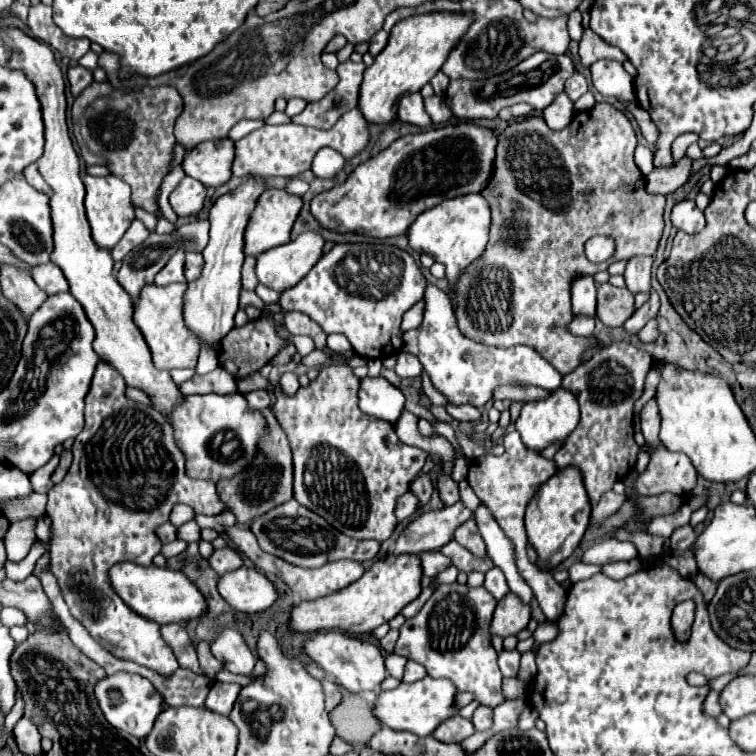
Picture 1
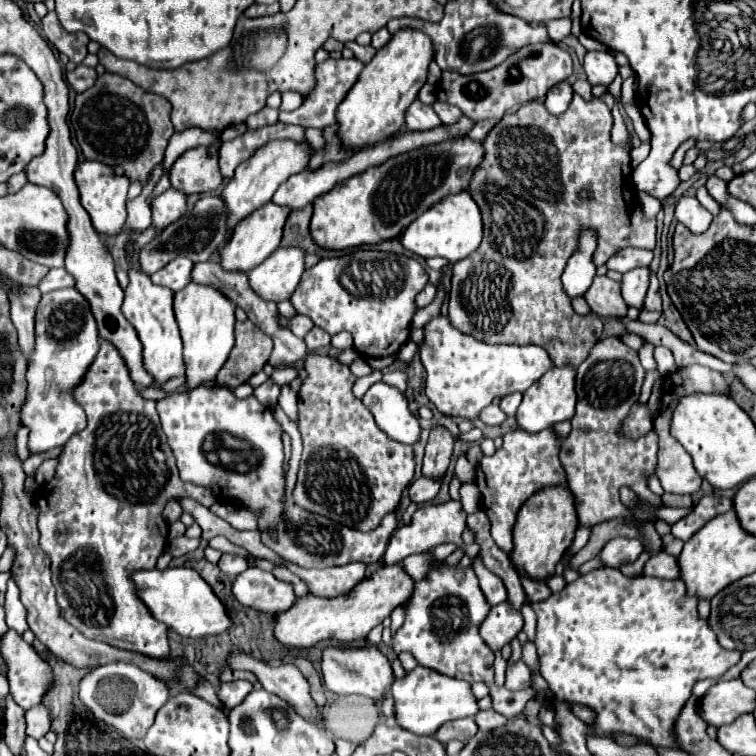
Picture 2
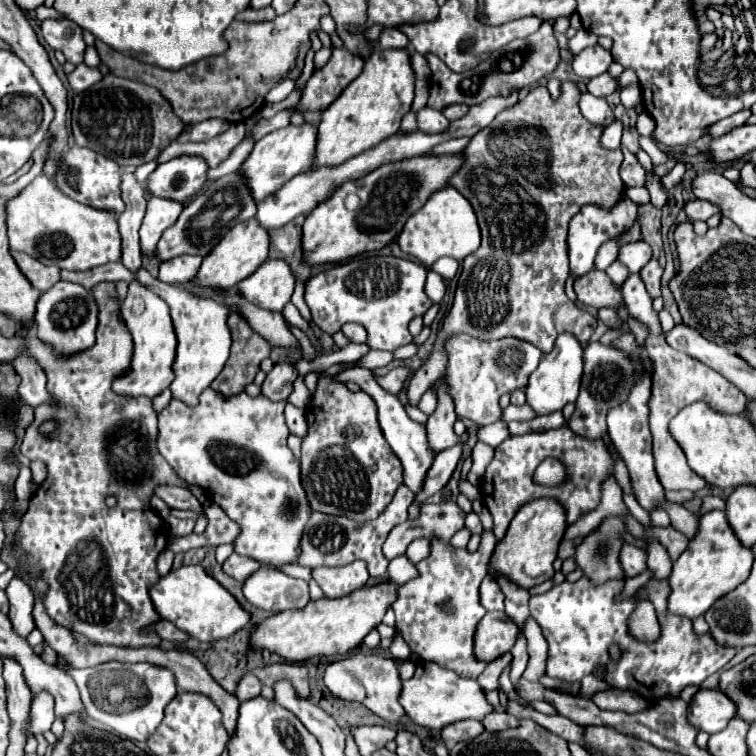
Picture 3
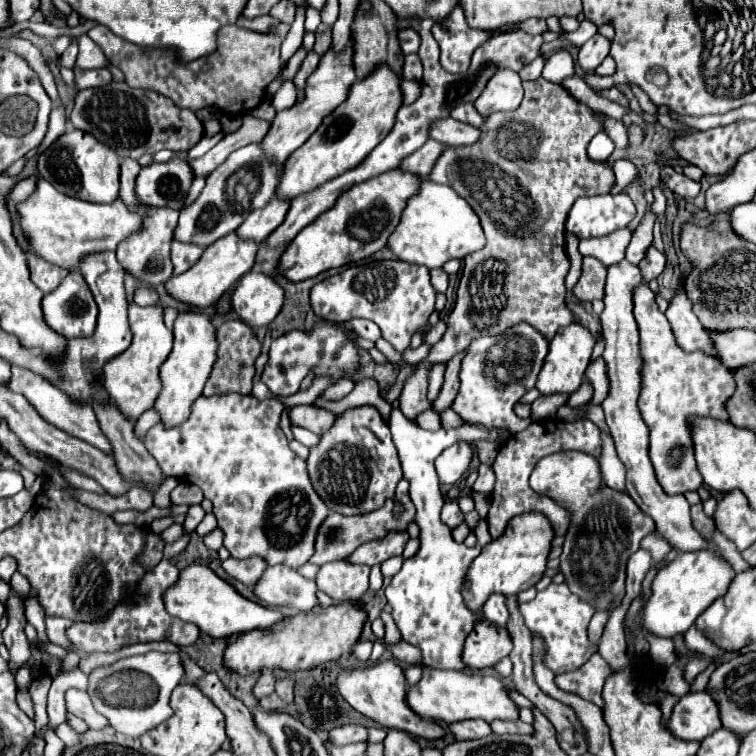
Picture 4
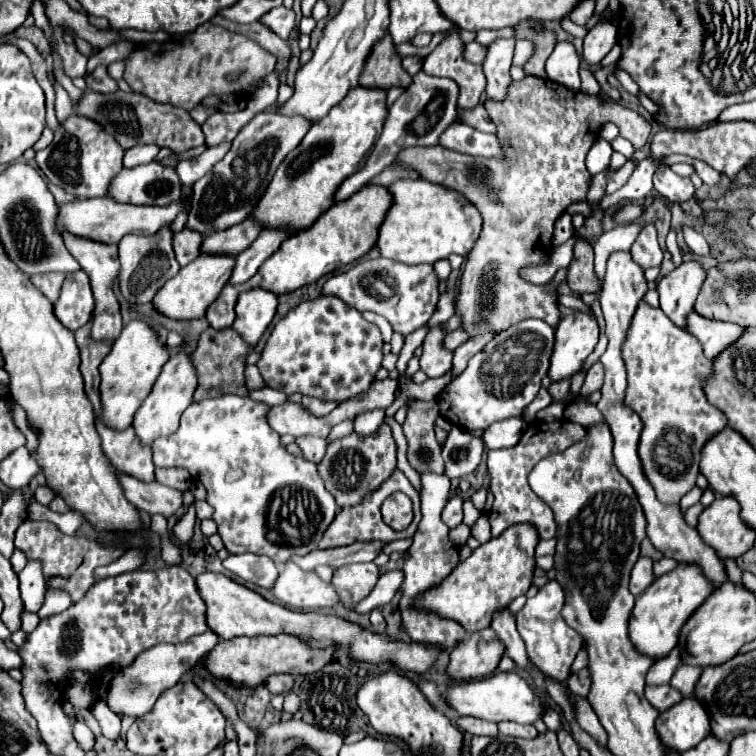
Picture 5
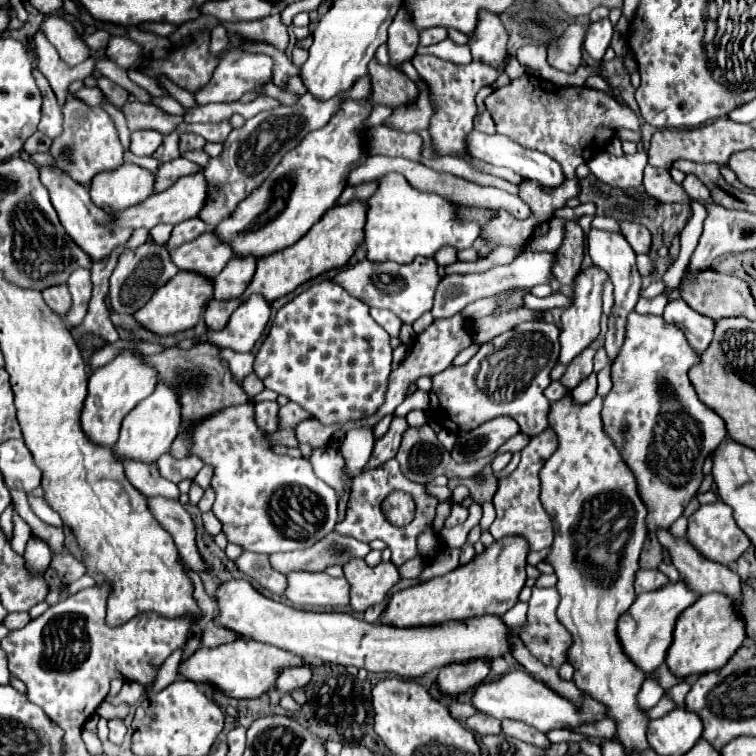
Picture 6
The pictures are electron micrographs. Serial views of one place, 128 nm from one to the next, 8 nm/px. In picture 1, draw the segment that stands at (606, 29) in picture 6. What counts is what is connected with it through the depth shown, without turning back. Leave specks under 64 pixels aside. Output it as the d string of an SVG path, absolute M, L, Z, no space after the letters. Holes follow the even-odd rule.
M596 60L590 66L592 84L602 96L614 96L624 102L634 100L634 84L632 78L626 74L620 62L614 60Z

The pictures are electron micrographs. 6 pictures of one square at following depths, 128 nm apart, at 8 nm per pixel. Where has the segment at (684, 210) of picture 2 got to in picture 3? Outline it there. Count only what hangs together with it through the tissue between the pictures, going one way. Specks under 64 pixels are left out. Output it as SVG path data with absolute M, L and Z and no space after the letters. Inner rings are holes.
M690 200L684 204L684 210L692 222L694 220L708 220L714 214L720 214L720 206L708 202L708 200Z

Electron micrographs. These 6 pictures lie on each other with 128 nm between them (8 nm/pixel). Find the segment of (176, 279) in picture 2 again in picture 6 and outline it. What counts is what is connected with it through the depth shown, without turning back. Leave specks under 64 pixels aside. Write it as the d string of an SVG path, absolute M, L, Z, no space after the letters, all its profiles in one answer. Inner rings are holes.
M192 218L192 220L184 220L180 224L174 226L172 230L172 236L168 240L168 246L180 246L180 244L186 244L188 240L194 240L196 236L204 234L208 230L208 224L200 218Z

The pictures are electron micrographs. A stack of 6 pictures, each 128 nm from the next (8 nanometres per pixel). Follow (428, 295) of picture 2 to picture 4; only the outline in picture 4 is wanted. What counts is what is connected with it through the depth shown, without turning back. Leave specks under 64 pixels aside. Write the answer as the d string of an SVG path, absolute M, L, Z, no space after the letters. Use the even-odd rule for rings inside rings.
M434 268L434 270L430 270L430 274L432 274L434 290L436 292L446 292L446 288L448 288L448 274L442 268Z

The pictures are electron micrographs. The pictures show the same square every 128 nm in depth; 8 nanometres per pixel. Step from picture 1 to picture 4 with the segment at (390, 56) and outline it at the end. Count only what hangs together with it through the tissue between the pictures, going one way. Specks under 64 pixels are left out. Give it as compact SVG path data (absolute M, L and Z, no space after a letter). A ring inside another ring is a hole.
M378 66L368 78L356 80L348 92L348 98L332 112L332 116L326 116L320 128L306 140L306 144L292 152L292 156L286 160L276 196L280 200L292 202L296 196L308 194L320 184L326 184L346 170L356 168L392 130L396 108L400 108L400 104L400 76L394 74L388 66Z

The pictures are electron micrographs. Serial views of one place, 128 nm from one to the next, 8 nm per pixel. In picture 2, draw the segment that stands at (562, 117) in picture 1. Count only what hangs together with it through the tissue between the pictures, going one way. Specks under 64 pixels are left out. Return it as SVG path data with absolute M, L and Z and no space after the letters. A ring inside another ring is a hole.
M560 82L548 90L544 104L546 104L548 112L558 116L560 112L564 112L568 108L570 100L572 100L572 86L568 82Z

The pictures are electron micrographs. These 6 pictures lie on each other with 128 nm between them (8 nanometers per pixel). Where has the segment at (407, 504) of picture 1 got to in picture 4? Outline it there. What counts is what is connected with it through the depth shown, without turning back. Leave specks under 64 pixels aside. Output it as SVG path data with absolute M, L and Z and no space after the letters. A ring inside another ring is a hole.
M468 442L454 444L452 448L446 448L438 458L436 458L436 472L442 484L454 484L462 478L462 474L468 472L472 464L474 448Z

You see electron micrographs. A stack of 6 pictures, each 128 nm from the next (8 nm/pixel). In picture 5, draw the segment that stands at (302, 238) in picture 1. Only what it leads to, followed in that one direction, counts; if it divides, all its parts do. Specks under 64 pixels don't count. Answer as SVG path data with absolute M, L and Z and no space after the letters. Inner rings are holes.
M254 288L250 292L244 292L236 304L236 320L232 324L232 330L238 332L238 336L250 348L254 348L264 330L268 328L268 324L272 322L276 306L276 294L268 290Z

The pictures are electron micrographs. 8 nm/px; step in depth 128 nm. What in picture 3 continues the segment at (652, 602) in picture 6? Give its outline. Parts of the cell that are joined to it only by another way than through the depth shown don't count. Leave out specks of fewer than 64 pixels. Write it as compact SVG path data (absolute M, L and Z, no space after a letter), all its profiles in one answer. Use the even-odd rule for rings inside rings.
M720 510L706 512L700 518L700 530L696 538L688 544L688 548L672 566L672 574L668 576L672 592L668 596L666 610L688 620L702 616L718 598L722 598L726 592L732 592L740 582L748 578L752 562L752 550L744 548L734 536L732 528L726 522L726 514Z

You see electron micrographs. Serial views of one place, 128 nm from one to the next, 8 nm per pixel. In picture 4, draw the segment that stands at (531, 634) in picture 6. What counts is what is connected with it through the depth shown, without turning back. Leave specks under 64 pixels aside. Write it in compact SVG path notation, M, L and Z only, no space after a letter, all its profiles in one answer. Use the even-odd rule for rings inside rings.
M550 584L546 590L538 592L534 600L518 606L524 624L532 634L538 634L544 642L544 666L548 666L554 674L564 674L580 668L596 648L588 642L588 622L592 618L592 606L584 604L576 594L568 590L566 584Z

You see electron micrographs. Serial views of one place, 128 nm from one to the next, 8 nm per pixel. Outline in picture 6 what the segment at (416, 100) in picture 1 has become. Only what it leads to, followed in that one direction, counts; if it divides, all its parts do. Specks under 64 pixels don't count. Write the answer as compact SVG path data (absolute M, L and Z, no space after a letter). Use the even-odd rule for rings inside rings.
M472 132L472 136L468 136L468 146L472 148L472 156L476 156L478 160L484 160L488 164L494 164L494 166L504 166L504 168L510 168L514 170L516 174L520 174L522 178L528 178L528 180L536 180L544 186L560 186L566 176L560 168L560 164L556 160L552 160L550 156L546 156L544 152L538 152L538 150L528 150L528 148L522 148L520 144L516 144L514 140L506 138L506 136L500 136L500 134L494 134L494 136L488 136L488 134L482 134L482 132Z

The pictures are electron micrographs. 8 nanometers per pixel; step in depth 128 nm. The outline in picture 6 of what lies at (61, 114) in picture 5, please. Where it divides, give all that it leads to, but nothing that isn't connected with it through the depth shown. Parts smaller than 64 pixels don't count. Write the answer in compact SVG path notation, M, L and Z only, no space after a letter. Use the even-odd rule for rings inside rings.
M42 28L34 34L34 44L36 44L36 52L38 52L38 70L46 76L46 80L50 82L54 94L58 96L60 104L64 104L66 100L66 90L68 86L74 82L74 80L84 80L86 76L90 76L96 68L96 62L102 60L102 58L108 58L106 54L106 48L100 48L100 50L94 50L90 54L88 60L84 60L84 64L80 64L80 68L68 68L56 48L52 44L48 44L48 38L46 34L42 32Z

